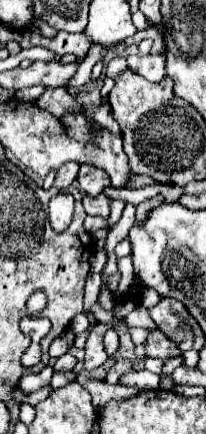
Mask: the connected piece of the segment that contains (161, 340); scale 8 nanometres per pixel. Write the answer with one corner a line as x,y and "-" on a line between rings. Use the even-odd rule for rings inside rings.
151,329
149,337
145,339
145,353
147,353
147,357
169,359
173,355
179,355
181,351
175,349
175,345
159,329

